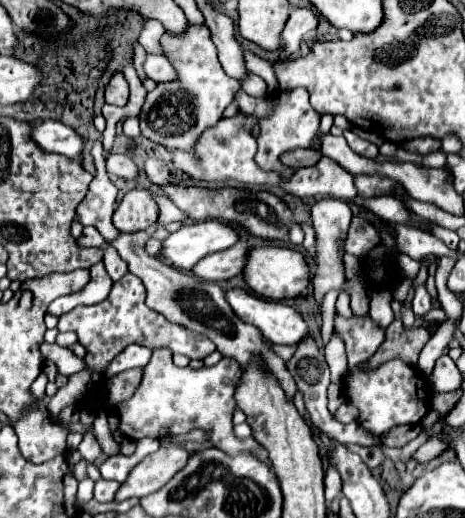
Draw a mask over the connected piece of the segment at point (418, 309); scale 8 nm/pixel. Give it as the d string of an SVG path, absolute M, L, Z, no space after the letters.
M426 283L416 285L414 289L414 299L412 299L412 311L416 315L426 315L432 309L432 297L426 291Z

